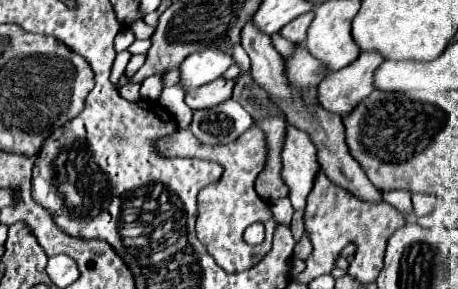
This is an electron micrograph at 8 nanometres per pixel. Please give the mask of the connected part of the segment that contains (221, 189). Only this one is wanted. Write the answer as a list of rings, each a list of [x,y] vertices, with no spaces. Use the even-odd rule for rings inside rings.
[[[251,126],[245,134],[241,134],[231,144],[205,146],[193,136],[188,128],[178,128],[168,137],[155,141],[155,145],[164,157],[201,158],[201,160],[211,160],[223,166],[221,178],[209,184],[207,188],[203,188],[197,196],[197,208],[199,208],[197,228],[195,228],[197,238],[225,272],[243,272],[255,266],[271,250],[273,234],[277,228],[269,202],[261,200],[253,188],[255,178],[261,172],[265,164],[265,154],[267,154],[263,132],[257,126]],[[253,222],[261,222],[265,226],[265,240],[259,246],[249,246],[243,242],[243,230]]]

